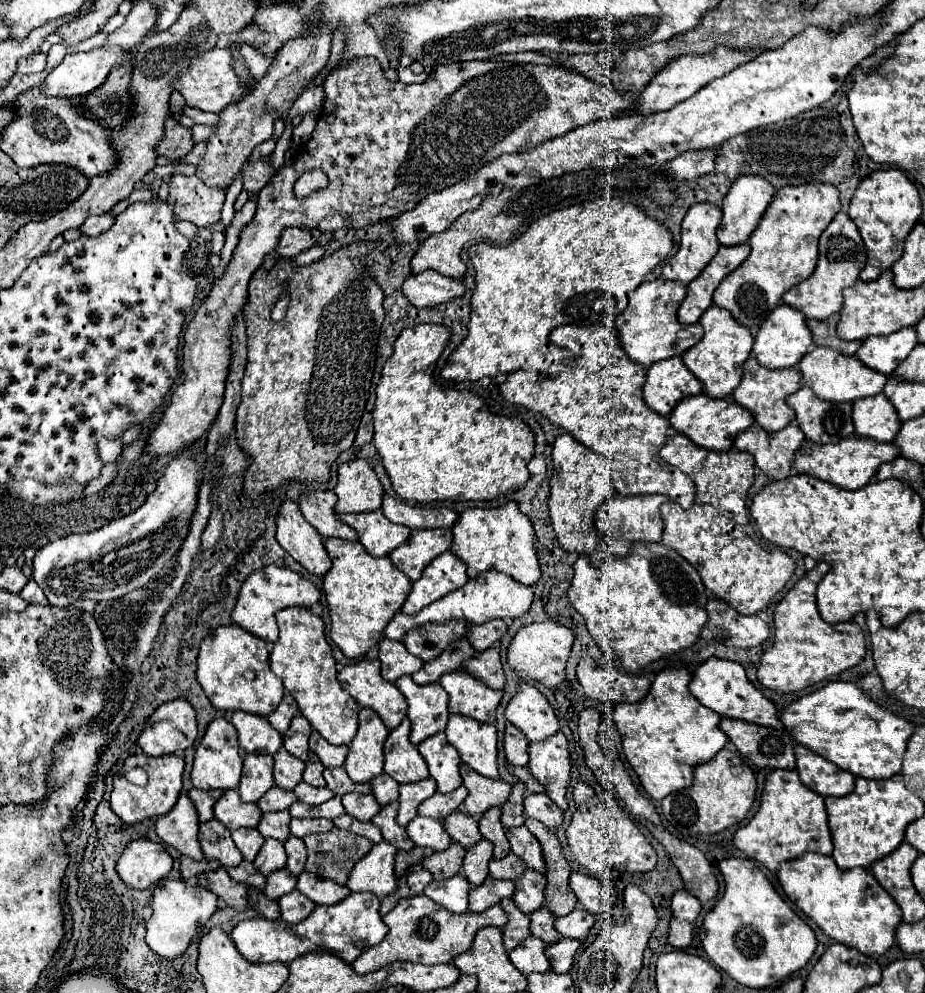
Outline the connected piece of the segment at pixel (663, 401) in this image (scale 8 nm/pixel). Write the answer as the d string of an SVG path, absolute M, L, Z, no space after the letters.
M680 357L654 363L648 369L644 385L644 401L656 413L668 417L678 401L688 395L700 395L702 383L686 369Z

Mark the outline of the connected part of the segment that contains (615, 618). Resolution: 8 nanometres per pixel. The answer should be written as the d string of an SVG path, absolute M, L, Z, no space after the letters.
M662 541L632 543L628 557L612 557L610 561L604 561L602 567L594 567L588 555L580 555L574 563L574 579L568 589L568 601L584 617L586 629L602 653L605 656L616 653L626 673L638 673L662 655L694 645L706 623L706 589L698 571Z

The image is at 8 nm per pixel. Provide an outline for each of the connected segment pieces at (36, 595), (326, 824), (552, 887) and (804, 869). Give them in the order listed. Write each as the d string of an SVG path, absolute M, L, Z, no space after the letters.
M30 579L28 585L20 591L20 597L22 597L26 603L30 603L30 605L48 605L46 595L40 591L40 587L36 587L34 579Z
M292 819L290 833L294 837L304 837L308 833L326 833L334 827L330 819Z
M526 819L526 827L540 841L542 851L544 851L546 879L548 879L548 883L546 883L546 907L554 917L568 915L576 907L578 899L568 885L568 877L570 877L572 869L562 855L560 841L548 827L544 827L536 819Z
M804 853L802 857L780 863L778 881L784 893L834 941L858 949L864 955L882 955L894 943L902 911L864 867L840 871L830 855Z

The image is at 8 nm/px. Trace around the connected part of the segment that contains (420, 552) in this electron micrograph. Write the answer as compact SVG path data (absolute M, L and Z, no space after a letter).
M416 529L410 533L408 543L400 545L390 553L390 559L396 569L416 581L432 559L450 549L450 543L450 529Z

